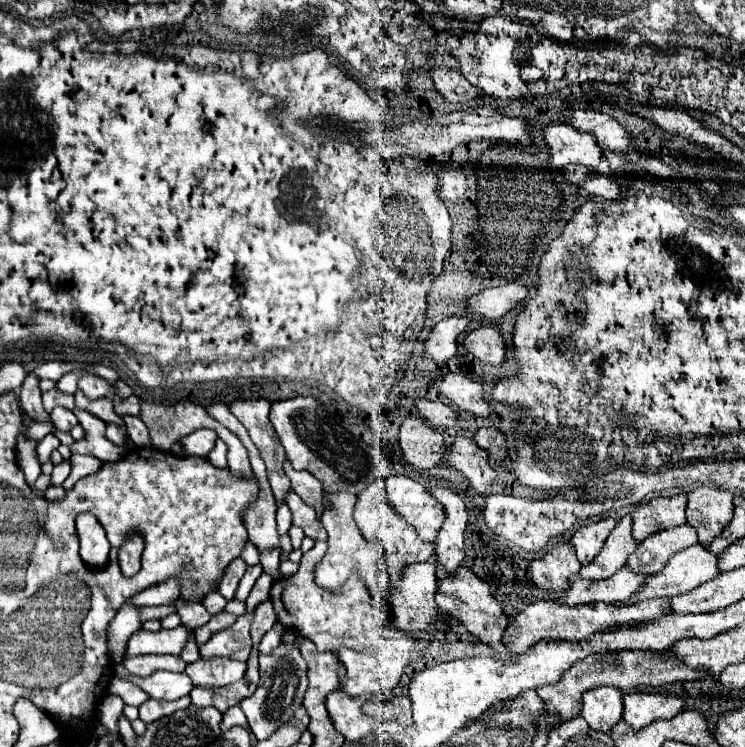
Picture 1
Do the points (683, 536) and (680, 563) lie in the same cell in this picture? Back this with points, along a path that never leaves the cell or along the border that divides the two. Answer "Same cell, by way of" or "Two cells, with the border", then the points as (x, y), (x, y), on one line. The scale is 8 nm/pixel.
Two cells, with the border (650, 575), (658, 574), (658, 571), (663, 570), (666, 563), (675, 554), (698, 543)

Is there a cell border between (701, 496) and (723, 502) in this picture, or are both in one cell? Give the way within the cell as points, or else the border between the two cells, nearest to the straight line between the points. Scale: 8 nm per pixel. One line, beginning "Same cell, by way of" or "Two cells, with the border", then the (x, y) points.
Same cell, by way of (715, 496)

